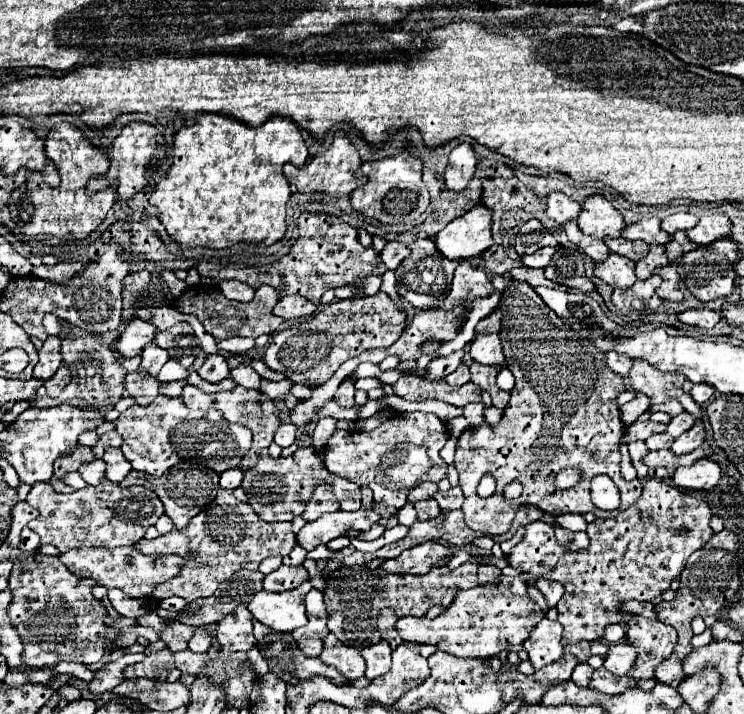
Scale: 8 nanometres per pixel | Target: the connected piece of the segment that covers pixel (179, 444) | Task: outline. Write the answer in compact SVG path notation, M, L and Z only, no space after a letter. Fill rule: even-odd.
M158 396L150 406L132 406L126 412L120 414L120 418L114 422L118 434L122 434L124 444L122 452L126 460L132 464L134 470L142 470L152 476L162 476L168 468L178 464L180 460L208 460L208 468L214 468L218 474L238 468L242 458L252 446L252 432L246 426L240 424L202 424L202 422L190 422L190 410L184 406L182 398L168 398Z

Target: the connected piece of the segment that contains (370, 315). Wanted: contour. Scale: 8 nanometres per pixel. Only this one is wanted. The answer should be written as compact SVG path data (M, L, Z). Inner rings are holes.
M386 294L380 296L354 298L354 300L334 300L324 306L318 314L296 322L294 326L272 336L270 346L264 352L264 364L294 382L326 382L346 360L358 356L370 348L390 348L402 334L406 326L406 312ZM380 312L380 322L378 314ZM380 330L378 336L374 332Z

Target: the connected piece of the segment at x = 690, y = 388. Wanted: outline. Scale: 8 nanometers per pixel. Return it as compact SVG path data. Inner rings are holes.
M684 382L684 392L690 394L694 398L694 402L698 402L698 406L702 406L704 402L708 402L714 396L714 388L712 386L698 386L692 382Z

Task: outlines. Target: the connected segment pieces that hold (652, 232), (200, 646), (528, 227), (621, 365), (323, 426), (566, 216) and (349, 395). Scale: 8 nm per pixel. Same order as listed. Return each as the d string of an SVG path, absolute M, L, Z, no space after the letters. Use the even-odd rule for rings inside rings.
M656 216L642 218L638 224L628 226L622 232L622 238L626 238L626 240L642 240L646 244L668 244L672 240L672 236L666 234L660 228L660 218L656 218Z
M198 628L198 634L194 634L194 638L190 640L190 644L188 644L188 648L192 650L192 652L198 652L198 654L204 654L204 652L208 652L210 650L210 634L206 634L206 630L204 628Z
M528 220L516 234L514 248L518 256L526 256L526 254L534 254L544 246L556 246L556 244L558 244L556 238L542 226L540 220Z
M608 352L608 366L610 370L614 370L620 376L626 376L630 372L632 366L632 358L628 358L626 354L618 354L618 352Z
M322 418L322 420L318 420L316 430L314 430L314 436L312 436L314 448L316 448L318 452L324 448L326 440L334 434L334 430L336 430L336 420L334 420L334 418Z
M552 192L546 202L548 202L548 204L546 204L546 214L548 214L552 220L556 220L560 226L564 226L566 222L578 218L578 214L580 214L580 210L582 210L582 204L574 202L572 198L568 198L568 196L562 194L562 192Z
M344 380L334 396L334 400L340 404L340 406L346 406L346 408L352 408L354 406L354 382L352 380Z

